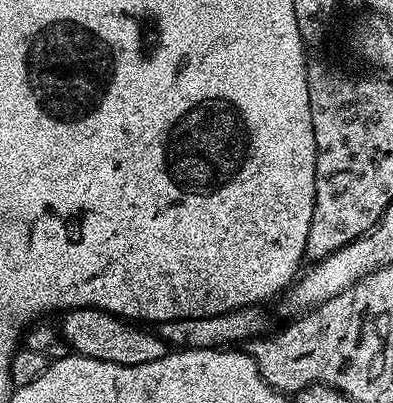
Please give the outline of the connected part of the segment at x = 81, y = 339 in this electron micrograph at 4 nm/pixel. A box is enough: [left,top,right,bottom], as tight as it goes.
[59,307,167,365]

